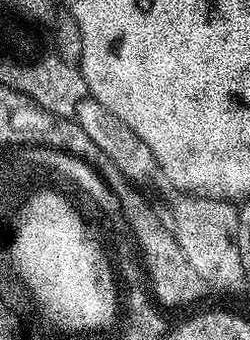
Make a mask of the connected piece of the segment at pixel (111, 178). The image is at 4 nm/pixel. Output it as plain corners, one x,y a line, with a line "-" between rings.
57,117
52,127
56,127
52,135
60,135
60,139
52,139
52,143
59,147
66,147
74,158
88,163
104,180
105,185
117,195
122,213
133,231
149,279
156,285
156,293
163,296
161,301
167,305
194,302
203,291
206,291
206,284
198,277
198,273
194,273
190,261
186,261
178,241
172,236
171,226
165,220
163,223
159,213
148,204
148,199
144,196
147,194
127,179
122,169
118,169
118,165
114,165
114,161
110,161
110,157
106,157
106,153
102,153
98,145
94,145
94,140
86,133
86,129
82,129
82,125
76,123
75,118

